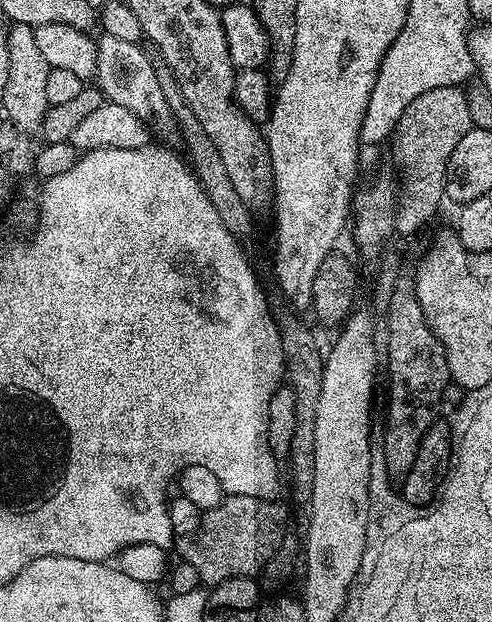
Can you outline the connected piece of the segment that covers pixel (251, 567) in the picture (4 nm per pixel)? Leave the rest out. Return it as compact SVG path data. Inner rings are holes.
M226 495L215 508L201 512L199 524L192 533L177 536L176 548L181 561L192 565L206 585L228 581L228 577L257 576L288 527L285 513L276 504L247 495Z

